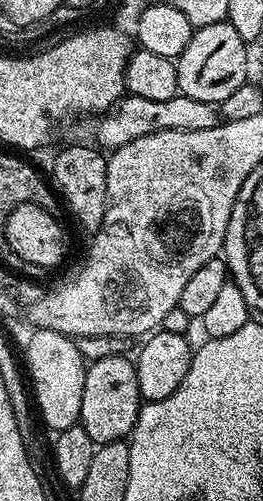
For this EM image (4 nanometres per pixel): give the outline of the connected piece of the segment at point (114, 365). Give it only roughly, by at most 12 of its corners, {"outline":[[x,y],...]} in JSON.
{"outline":[[126,355],[87,364],[79,424],[126,441],[141,397]]}

